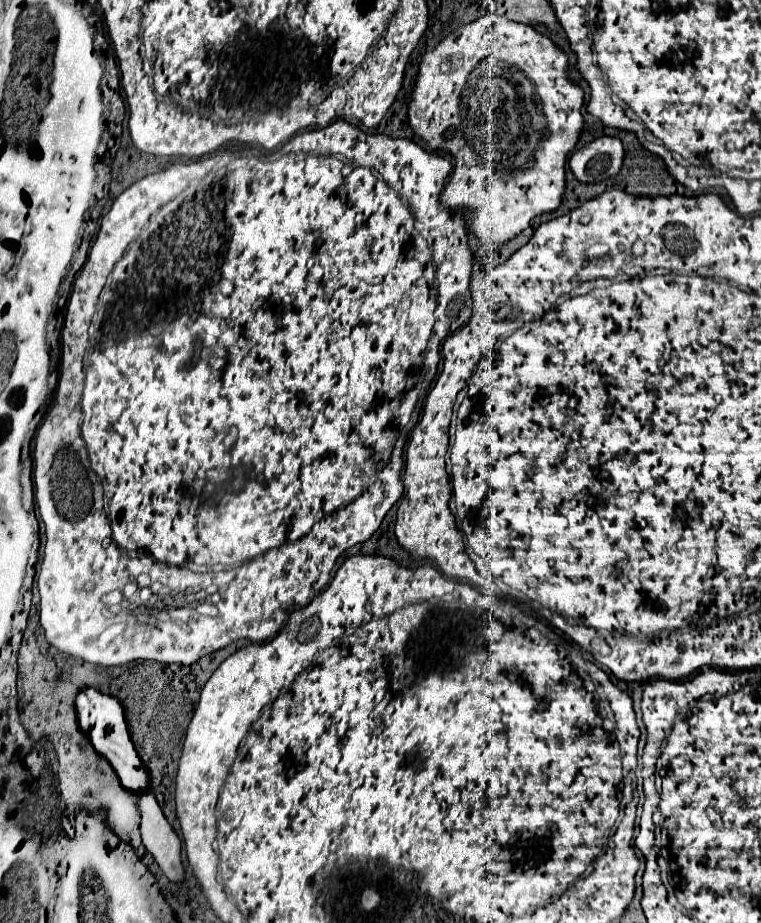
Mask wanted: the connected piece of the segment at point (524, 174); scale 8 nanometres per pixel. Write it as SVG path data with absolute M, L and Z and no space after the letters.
M485 14L485 16L477 18L477 20L473 20L471 24L465 24L461 28L453 30L433 50L429 50L429 52L425 52L421 56L419 72L417 72L415 82L413 82L411 102L407 106L409 126L427 144L429 150L443 152L443 154L449 154L453 158L453 172L447 178L445 188L441 192L441 204L445 208L449 208L449 210L465 210L467 212L465 224L467 224L467 230L475 234L475 238L479 242L477 244L479 252L495 252L495 250L499 250L511 238L521 234L535 216L549 214L549 212L559 208L559 204L563 202L565 190L567 190L567 184L565 184L567 154L577 146L577 142L579 142L579 138L581 138L581 134L585 130L585 118L581 114L583 96L585 96L583 88L577 82L573 82L571 76L569 76L569 54L563 48L559 48L545 34L537 32L529 24L513 22L513 20L507 20L505 16L497 16L497 14Z

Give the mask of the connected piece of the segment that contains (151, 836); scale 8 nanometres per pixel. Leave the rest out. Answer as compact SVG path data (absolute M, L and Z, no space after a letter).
M149 790L137 792L137 808L141 814L139 830L145 850L155 858L161 872L173 880L183 880L181 864L181 840L165 820L155 796Z

